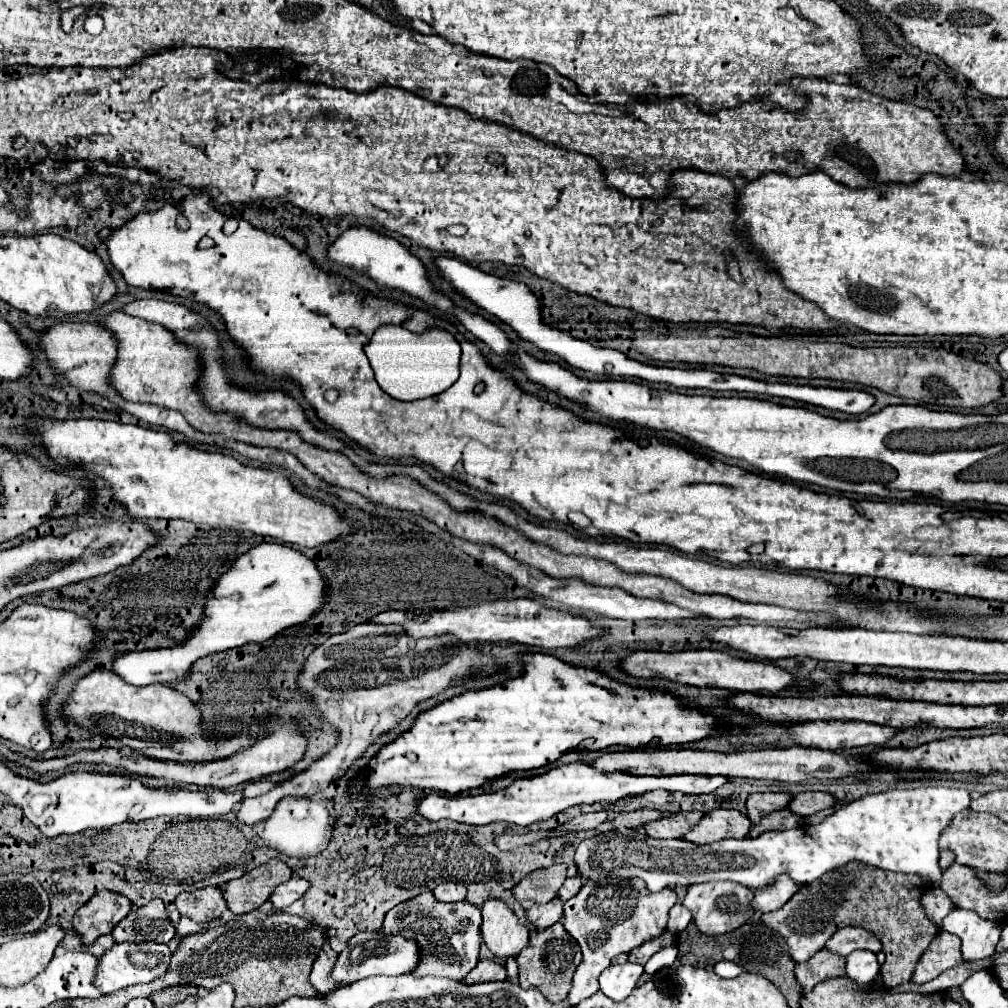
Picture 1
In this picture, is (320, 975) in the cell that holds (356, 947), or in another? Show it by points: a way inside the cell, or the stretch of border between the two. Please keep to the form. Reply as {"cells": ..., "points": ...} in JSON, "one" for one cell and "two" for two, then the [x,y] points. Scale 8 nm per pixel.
{"cells":"two","points":[[338,954],[338,960],[335,964],[335,967],[333,968],[331,978],[334,978],[335,980],[342,982],[344,985]]}

